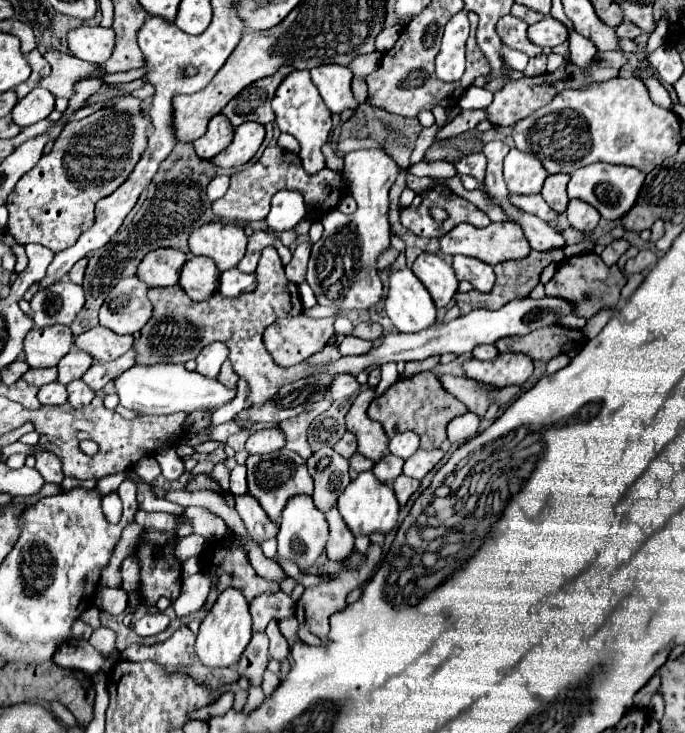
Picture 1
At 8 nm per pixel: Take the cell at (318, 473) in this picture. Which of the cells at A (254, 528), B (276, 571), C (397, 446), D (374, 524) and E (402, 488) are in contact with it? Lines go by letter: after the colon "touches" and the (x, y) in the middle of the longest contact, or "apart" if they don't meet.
A: apart
B: apart
C: apart
D: touches (342, 492)
E: apart

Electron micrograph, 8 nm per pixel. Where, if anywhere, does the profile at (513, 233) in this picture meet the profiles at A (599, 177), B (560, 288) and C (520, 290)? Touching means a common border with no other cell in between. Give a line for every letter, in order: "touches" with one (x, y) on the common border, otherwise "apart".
A: apart
B: apart
C: touches (514, 258)

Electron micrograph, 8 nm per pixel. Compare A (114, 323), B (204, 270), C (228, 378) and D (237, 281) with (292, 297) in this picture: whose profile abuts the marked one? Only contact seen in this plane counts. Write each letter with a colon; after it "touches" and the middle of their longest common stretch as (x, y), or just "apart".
A: touches (152, 311)
B: touches (193, 299)
C: touches (233, 369)
D: touches (243, 293)

